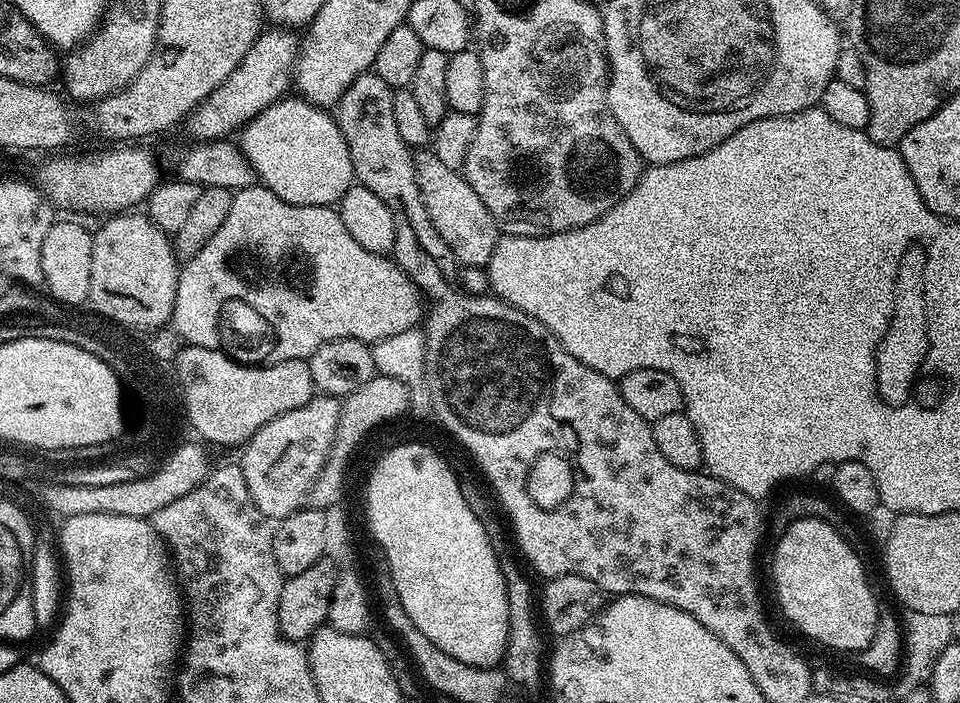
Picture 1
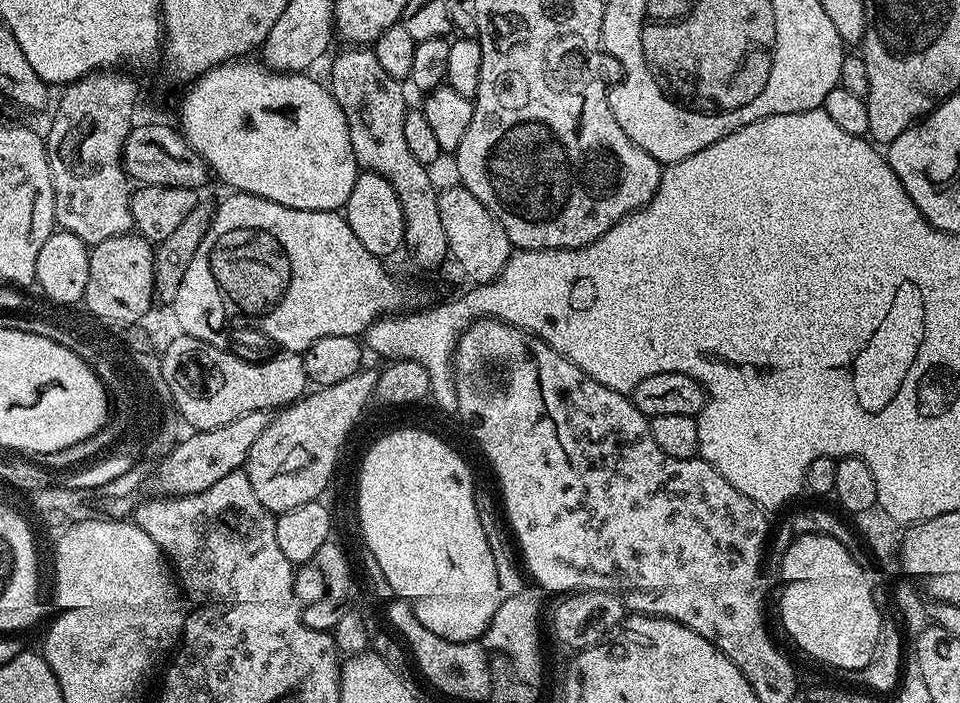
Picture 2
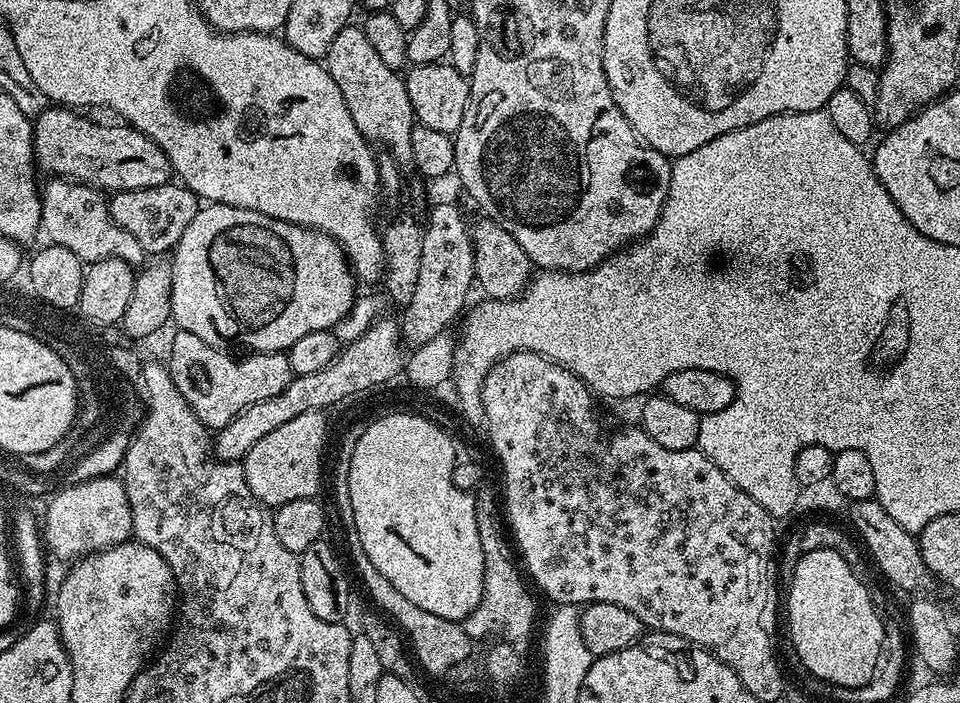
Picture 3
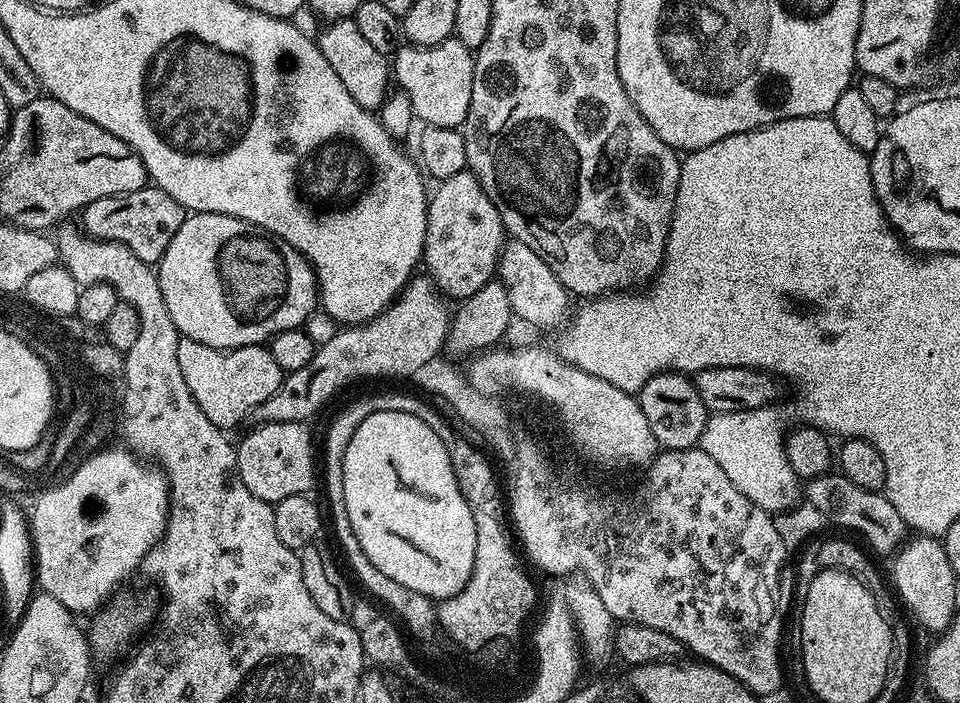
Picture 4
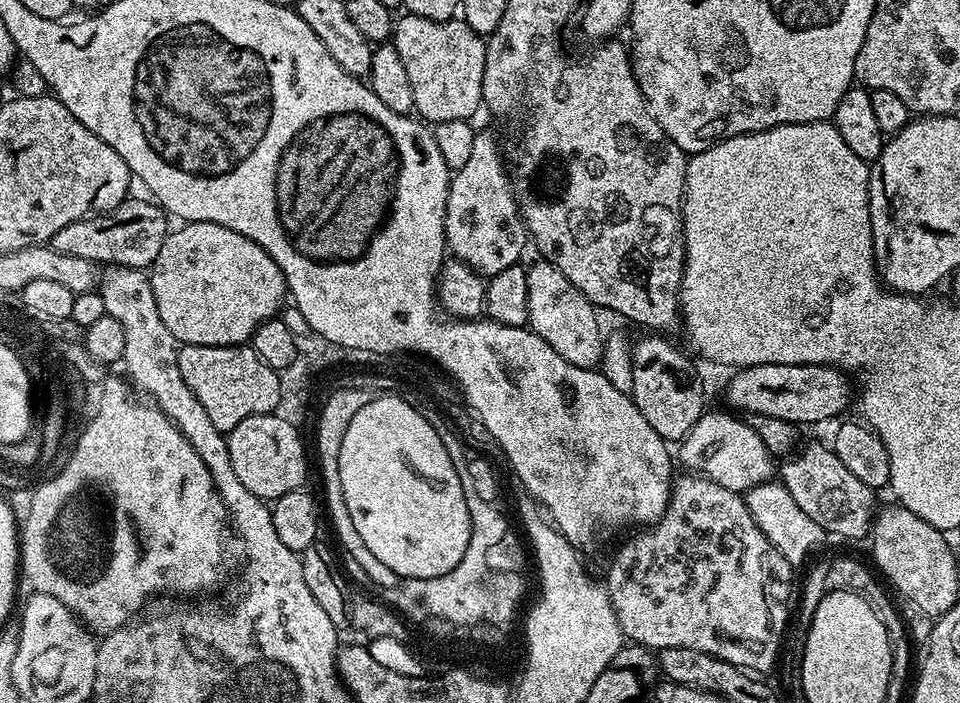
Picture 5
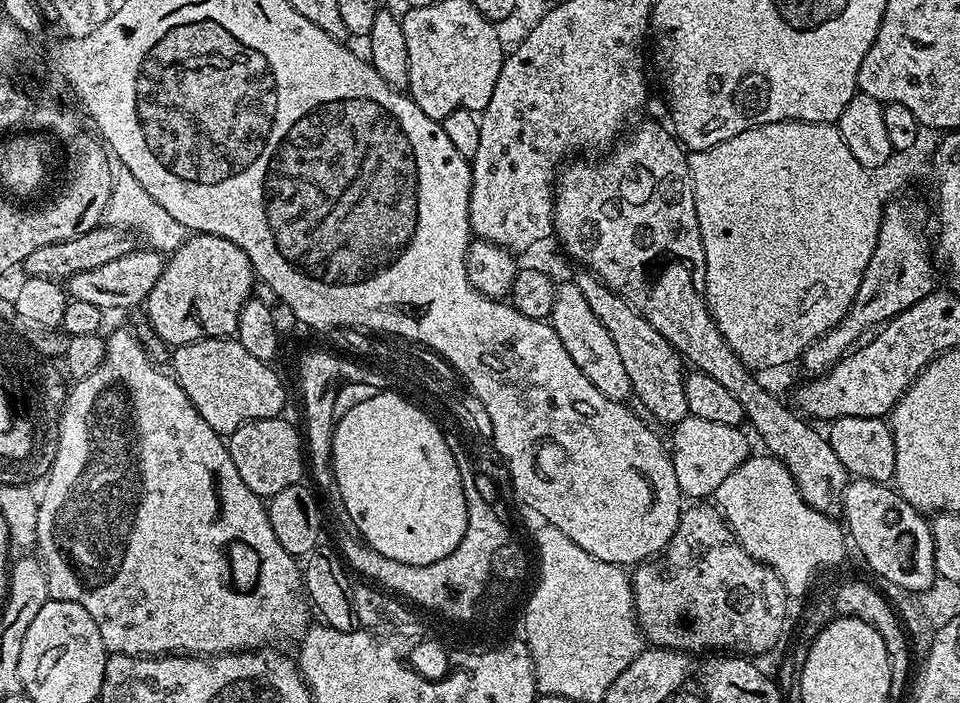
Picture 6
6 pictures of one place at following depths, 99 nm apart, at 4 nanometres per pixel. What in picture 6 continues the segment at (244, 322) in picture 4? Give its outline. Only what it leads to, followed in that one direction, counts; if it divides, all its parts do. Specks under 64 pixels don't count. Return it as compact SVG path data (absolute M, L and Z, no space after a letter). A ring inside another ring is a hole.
M205 232L189 235L185 244L167 257L158 282L154 282L154 290L150 290L146 301L147 323L168 346L215 336L231 337L242 306L253 299L252 280L250 258L234 242Z

